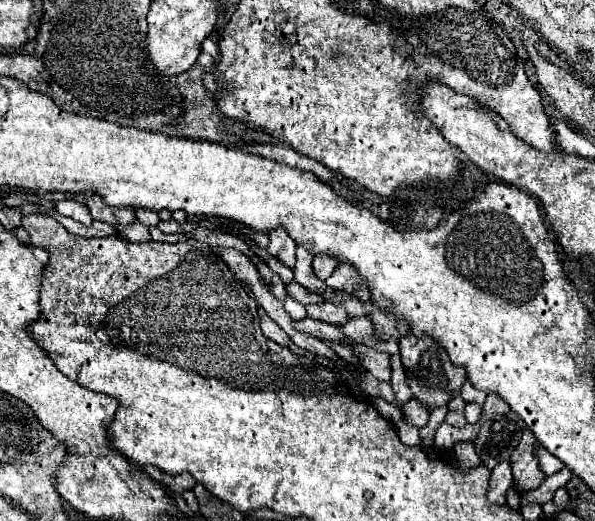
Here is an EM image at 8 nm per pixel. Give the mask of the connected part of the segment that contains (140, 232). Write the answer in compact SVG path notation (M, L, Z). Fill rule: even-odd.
M134 221L128 226L115 226L116 231L128 239L128 241L136 241L136 243L142 243L142 241L150 241L150 233L148 233L148 227L142 225L140 221Z

